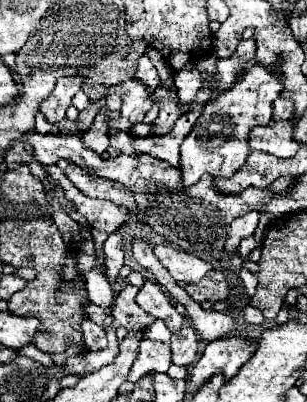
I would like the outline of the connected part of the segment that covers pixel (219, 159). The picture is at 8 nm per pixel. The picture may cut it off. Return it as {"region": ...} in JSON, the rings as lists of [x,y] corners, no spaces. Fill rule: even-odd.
{"region":[[[251,64],[249,70],[233,84],[231,90],[205,104],[193,130],[181,144],[181,180],[185,186],[193,186],[203,174],[211,176],[233,176],[247,160],[249,154],[249,132],[255,126],[267,126],[273,116],[273,100],[283,90],[283,76],[269,72],[261,64]]]}

